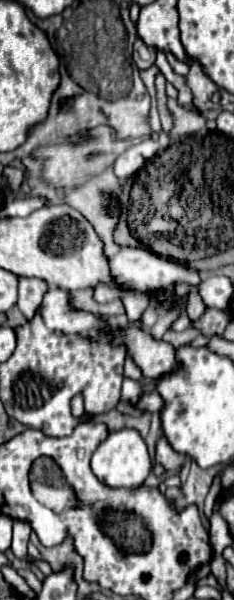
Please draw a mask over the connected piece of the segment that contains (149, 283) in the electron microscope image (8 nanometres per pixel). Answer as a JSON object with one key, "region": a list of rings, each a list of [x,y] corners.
{"region":[[[123,248],[119,254],[115,254],[111,258],[111,274],[127,290],[143,292],[143,294],[151,292],[151,290],[171,290],[177,282],[185,282],[185,284],[199,282],[199,274],[193,268],[189,268],[187,264],[181,264],[177,260],[159,256],[159,254],[151,252],[149,248]]]}

